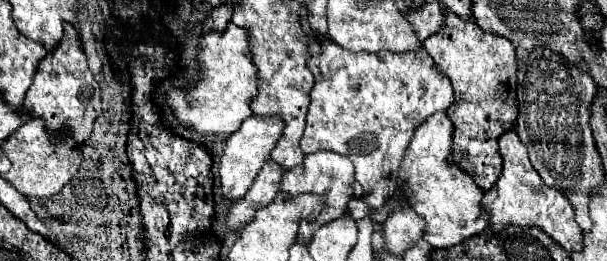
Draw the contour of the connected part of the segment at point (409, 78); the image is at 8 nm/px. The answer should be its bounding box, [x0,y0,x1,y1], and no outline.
[301,35,453,213]

